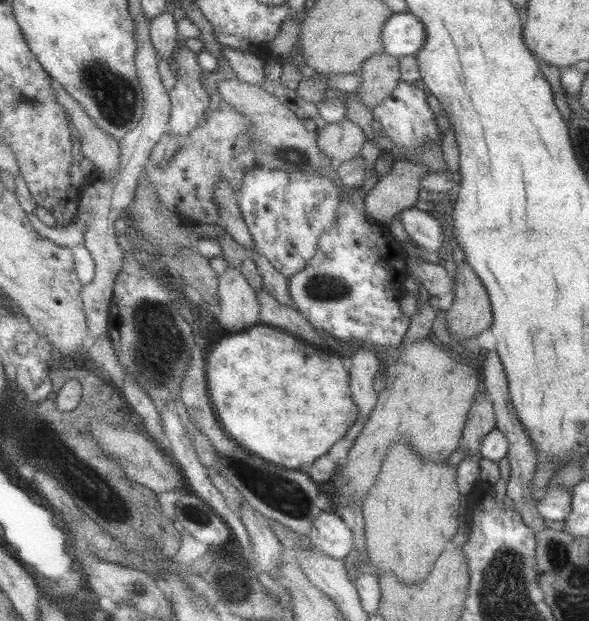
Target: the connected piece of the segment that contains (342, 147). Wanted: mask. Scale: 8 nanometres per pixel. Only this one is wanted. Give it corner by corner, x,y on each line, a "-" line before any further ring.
350,119
334,122
319,133
320,148
339,165
359,157
368,141
365,130

